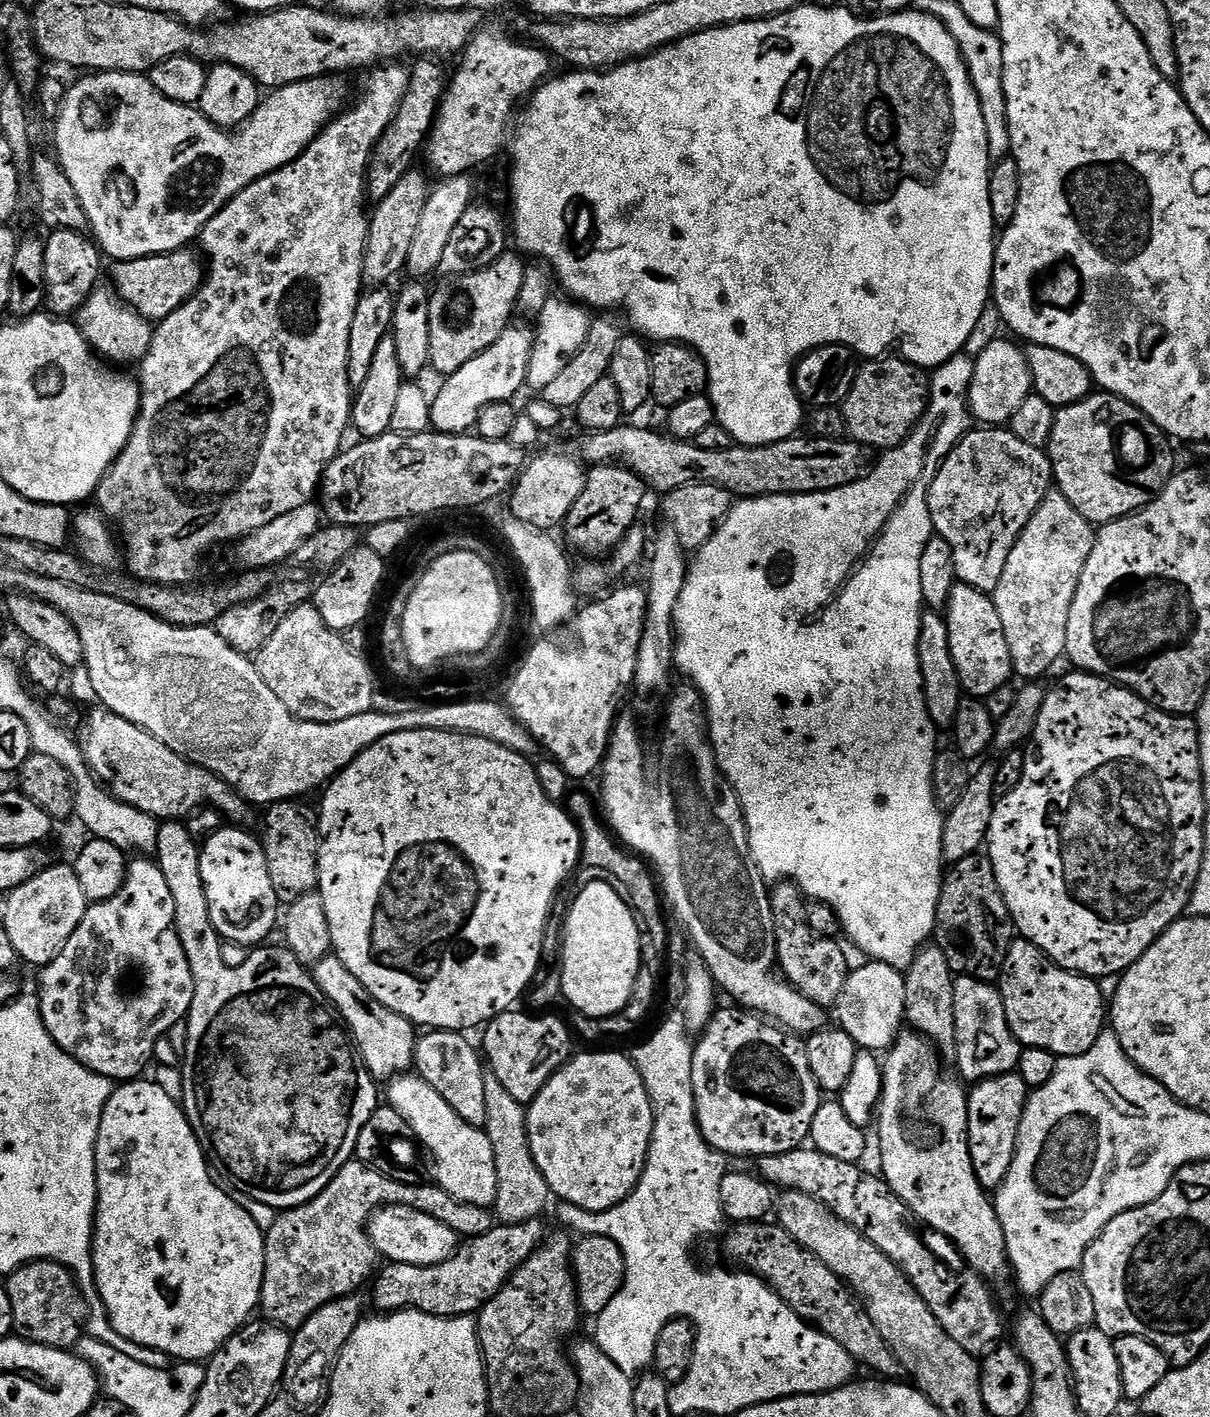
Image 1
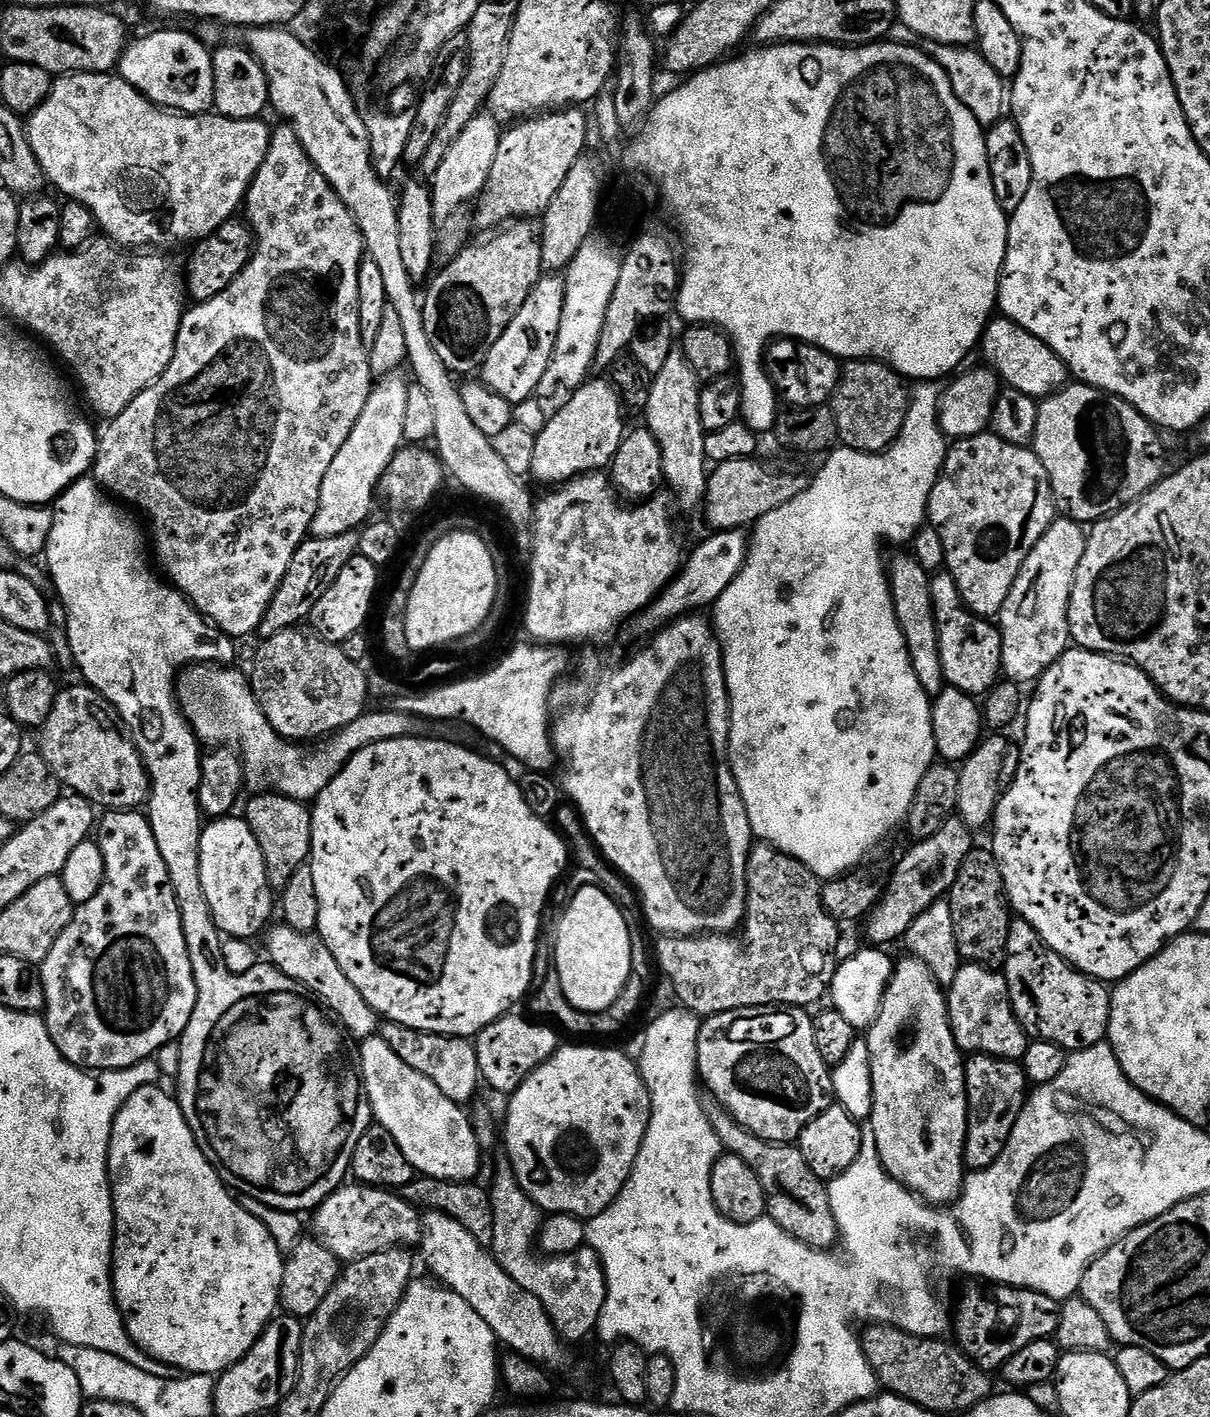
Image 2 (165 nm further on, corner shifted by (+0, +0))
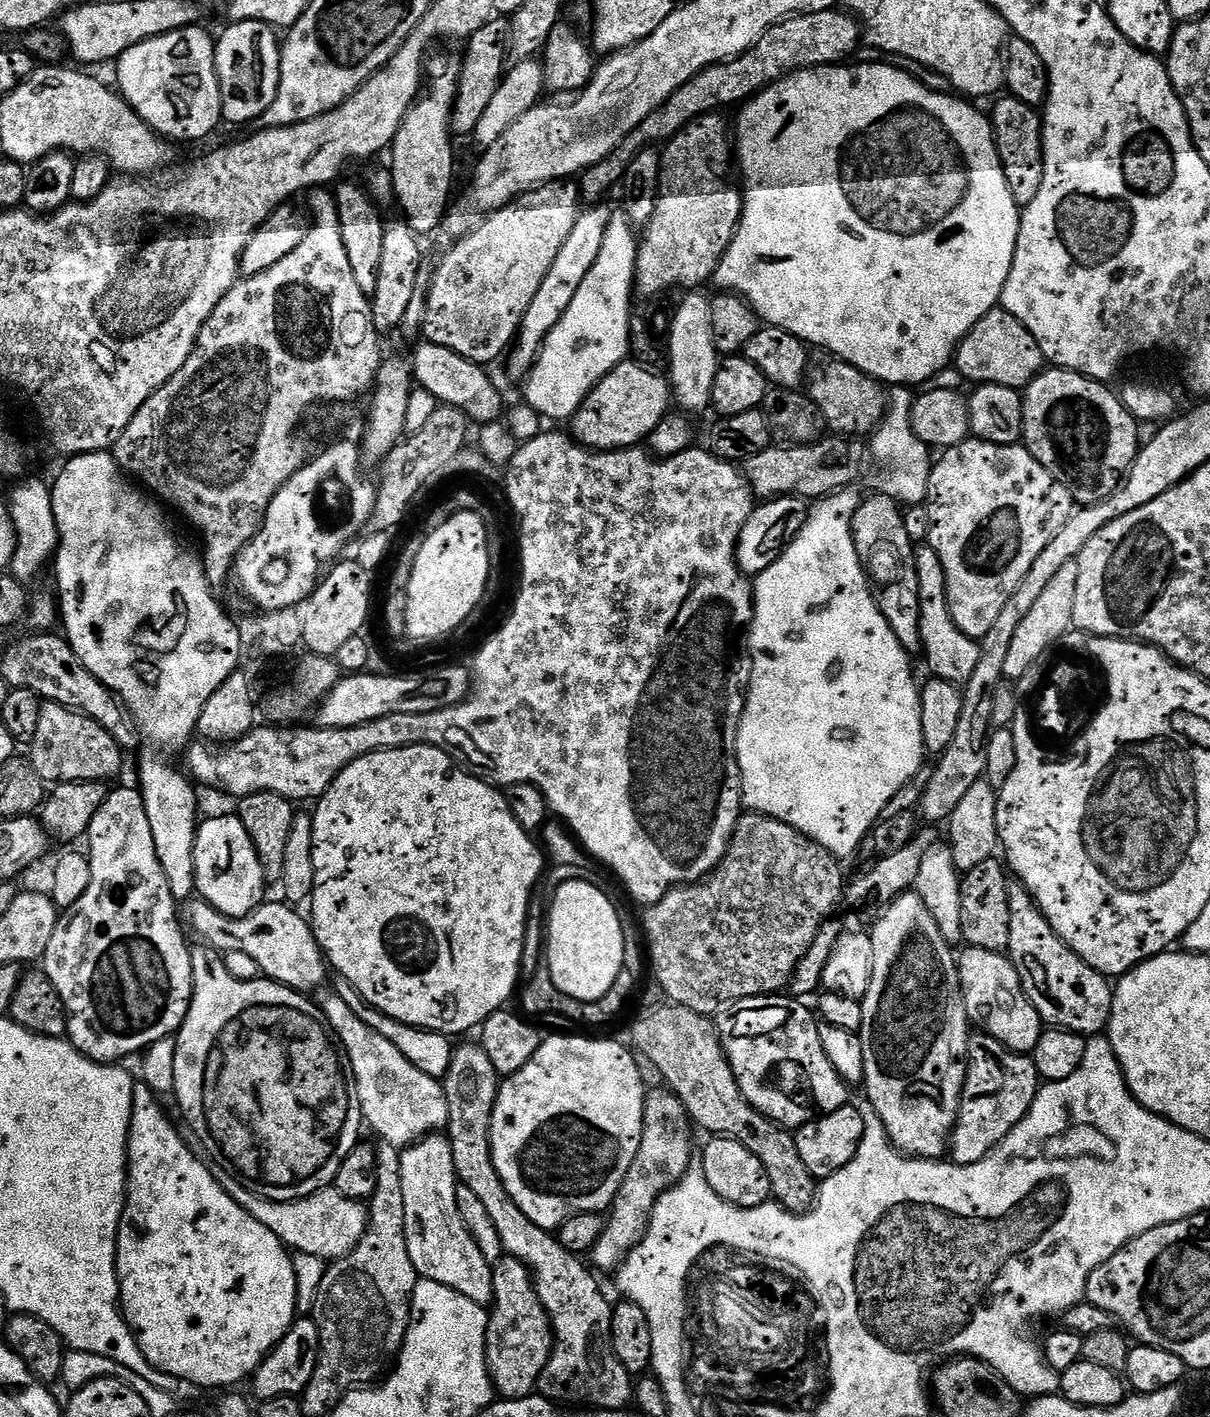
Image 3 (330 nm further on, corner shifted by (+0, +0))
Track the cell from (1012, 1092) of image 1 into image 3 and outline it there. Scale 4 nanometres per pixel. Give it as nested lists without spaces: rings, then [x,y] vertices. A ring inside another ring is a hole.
[[[972,1034],[968,1038],[968,1073],[960,1095],[960,1109],[952,1127],[950,1160],[973,1164],[990,1154],[1022,1122],[1030,1110],[1042,1081],[1031,1055],[1012,1052],[992,1036]]]

